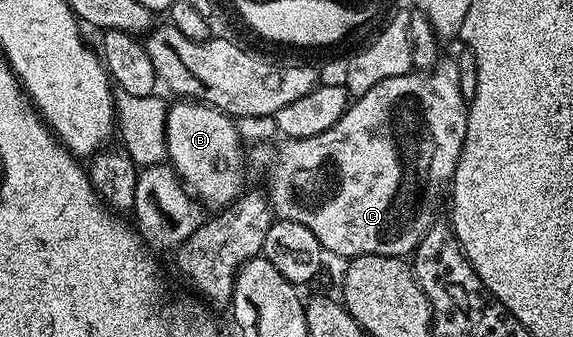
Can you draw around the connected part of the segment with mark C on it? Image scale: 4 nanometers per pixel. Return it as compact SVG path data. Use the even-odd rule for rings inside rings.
M440 58L434 69L426 73L410 73L408 75L389 77L379 84L373 85L363 96L356 98L348 106L344 115L325 133L317 137L305 137L304 139L282 140L280 147L275 147L272 151L267 151L260 157L259 163L263 166L263 171L267 174L267 187L265 194L271 200L271 210L275 212L279 219L300 222L305 225L317 241L323 247L324 252L332 251L335 255L344 255L344 260L350 261L356 255L397 255L407 257L414 252L415 247L423 239L423 234L436 222L435 210L439 207L439 198L444 198L449 184L455 178L455 166L461 157L461 149L465 141L467 132L467 109L468 100L463 98L461 89L461 76L457 73L458 58Z

